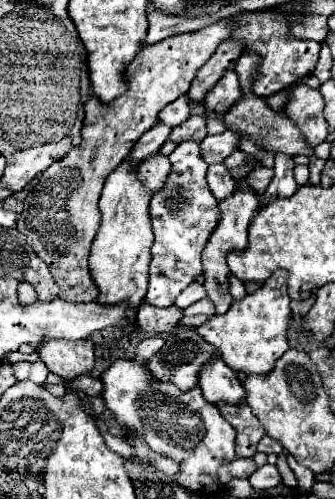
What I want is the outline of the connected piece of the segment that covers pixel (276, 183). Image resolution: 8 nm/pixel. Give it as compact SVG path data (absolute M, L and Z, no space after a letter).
M275 153L275 177L271 179L267 191L261 195L261 205L269 203L273 197L291 197L297 189L295 177L293 177L293 159L283 153Z

